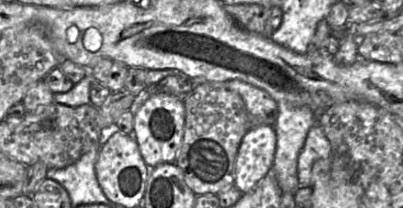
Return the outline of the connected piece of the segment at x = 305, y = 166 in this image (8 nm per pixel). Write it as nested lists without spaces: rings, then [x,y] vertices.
[[[314,124],[308,131],[304,145],[298,156],[297,175],[300,186],[312,186],[312,167],[319,159],[332,158],[333,150],[323,130]]]

